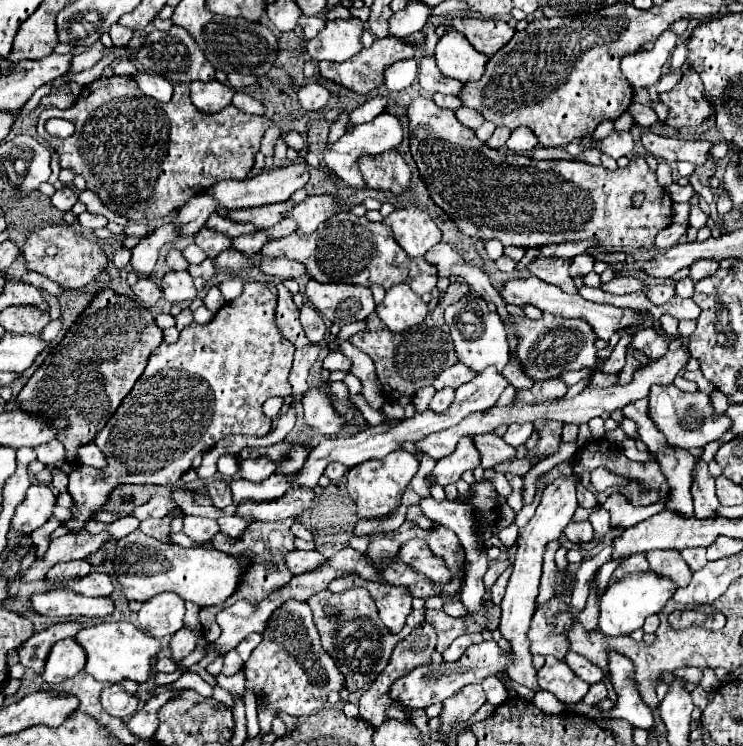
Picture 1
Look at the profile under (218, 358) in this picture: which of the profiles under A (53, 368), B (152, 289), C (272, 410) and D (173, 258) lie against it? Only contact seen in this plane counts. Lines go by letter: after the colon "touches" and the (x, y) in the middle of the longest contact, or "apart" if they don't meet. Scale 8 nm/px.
A: touches (128, 392)
B: apart
C: touches (265, 401)
D: apart

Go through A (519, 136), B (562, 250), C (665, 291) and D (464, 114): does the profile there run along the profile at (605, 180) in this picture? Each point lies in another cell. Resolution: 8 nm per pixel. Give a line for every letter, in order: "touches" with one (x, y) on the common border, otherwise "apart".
A: touches (518, 153)
B: touches (582, 239)
C: apart
D: touches (462, 124)

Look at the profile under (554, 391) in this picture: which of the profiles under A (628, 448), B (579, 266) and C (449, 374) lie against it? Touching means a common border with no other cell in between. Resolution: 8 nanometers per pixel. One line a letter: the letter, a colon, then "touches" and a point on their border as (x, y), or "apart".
A: apart
B: apart
C: apart

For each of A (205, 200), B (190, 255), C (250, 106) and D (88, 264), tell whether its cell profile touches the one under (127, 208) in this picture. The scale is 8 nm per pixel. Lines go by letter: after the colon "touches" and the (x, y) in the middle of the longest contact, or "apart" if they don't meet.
A: touches (187, 202)
B: apart
C: touches (245, 111)
D: apart

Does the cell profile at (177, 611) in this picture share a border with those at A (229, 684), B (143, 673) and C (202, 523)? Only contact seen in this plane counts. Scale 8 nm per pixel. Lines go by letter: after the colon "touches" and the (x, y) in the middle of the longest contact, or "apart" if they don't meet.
A: apart
B: touches (147, 633)
C: apart

